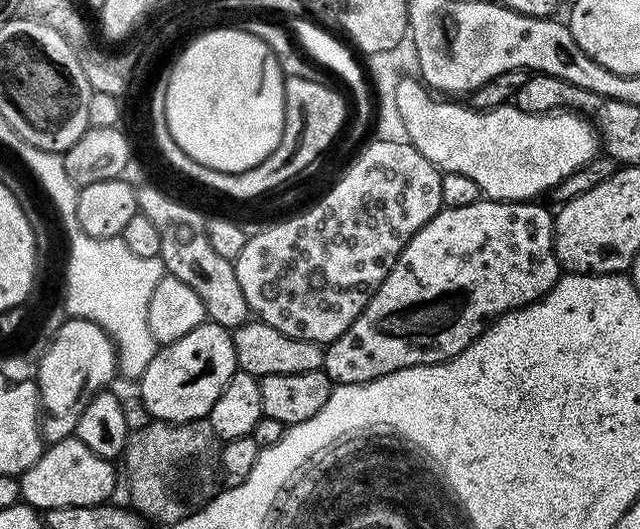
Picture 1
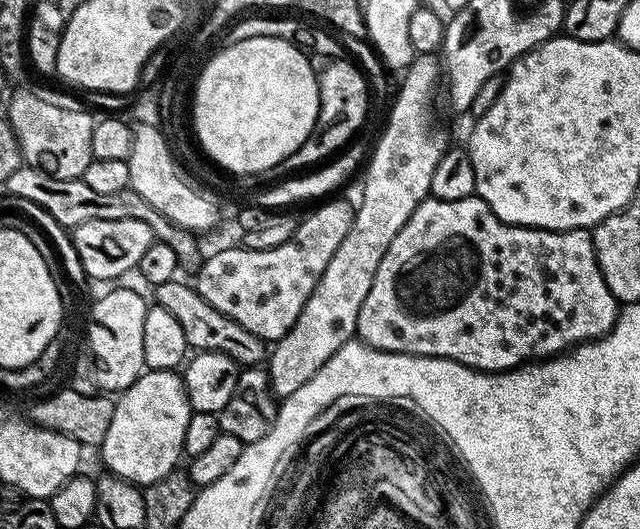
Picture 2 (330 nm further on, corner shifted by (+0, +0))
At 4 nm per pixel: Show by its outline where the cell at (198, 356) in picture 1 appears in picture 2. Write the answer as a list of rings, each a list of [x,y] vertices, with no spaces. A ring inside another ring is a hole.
[[[145,370],[125,392],[115,397],[114,418],[110,418],[110,427],[106,429],[106,438],[98,446],[98,452],[104,459],[109,473],[131,484],[147,486],[166,478],[177,471],[179,460],[184,456],[184,439],[186,426],[192,417],[192,403],[188,401],[188,391],[184,385],[183,375],[179,371]]]

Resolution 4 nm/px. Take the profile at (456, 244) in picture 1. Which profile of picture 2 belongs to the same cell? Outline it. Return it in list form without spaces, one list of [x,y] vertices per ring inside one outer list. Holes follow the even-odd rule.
[[[477,195],[462,198],[458,202],[429,198],[416,207],[414,214],[410,214],[406,226],[398,230],[398,238],[390,242],[382,262],[378,265],[378,274],[374,274],[370,294],[366,294],[366,302],[362,302],[362,310],[358,310],[356,336],[362,343],[383,352],[453,360],[476,368],[480,372],[508,372],[512,368],[520,367],[521,364],[561,355],[575,349],[578,344],[585,344],[587,340],[600,339],[614,326],[617,311],[618,302],[614,294],[610,294],[610,286],[606,286],[606,278],[602,278],[602,270],[598,266],[592,233],[589,229],[575,228],[555,232],[545,228],[523,228],[517,224],[507,224],[498,219],[494,210],[490,210],[488,203]]]

